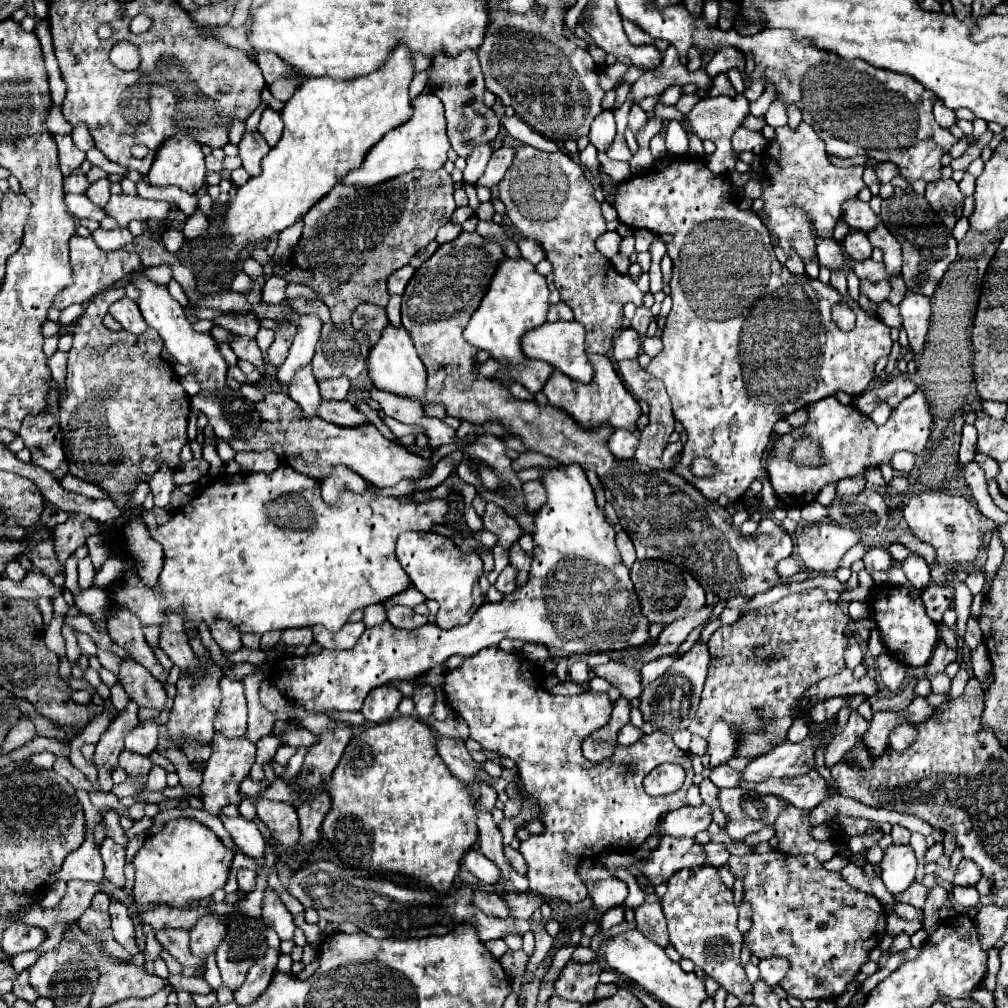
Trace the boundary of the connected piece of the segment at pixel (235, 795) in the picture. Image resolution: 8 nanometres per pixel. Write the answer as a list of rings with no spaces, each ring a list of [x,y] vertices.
[[[216,732],[214,740],[212,740],[212,756],[204,762],[204,782],[200,784],[200,796],[202,796],[202,802],[204,802],[204,810],[208,810],[210,814],[216,816],[216,812],[226,806],[226,804],[238,804],[241,803],[242,796],[238,792],[238,784],[240,780],[244,780],[252,768],[252,762],[254,762],[254,756],[256,756],[256,746],[240,736],[240,738],[226,738],[224,734]]]

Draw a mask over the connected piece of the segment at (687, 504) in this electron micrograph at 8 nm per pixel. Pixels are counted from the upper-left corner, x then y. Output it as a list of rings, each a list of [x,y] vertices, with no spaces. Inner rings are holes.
[[[462,232],[456,240],[438,246],[410,278],[402,296],[402,326],[412,336],[418,356],[428,370],[426,400],[444,404],[448,416],[458,420],[472,424],[498,422],[512,436],[520,438],[526,448],[558,462],[578,462],[584,470],[594,470],[638,558],[660,558],[684,568],[696,576],[706,592],[714,592],[720,600],[736,596],[752,598],[778,584],[786,584],[788,580],[776,572],[776,564],[792,554],[792,538],[778,522],[760,522],[754,542],[754,536],[742,536],[730,526],[730,512],[726,508],[704,500],[696,488],[688,486],[676,474],[656,470],[654,478],[644,468],[636,470],[634,460],[612,458],[606,446],[612,428],[580,432],[564,412],[552,406],[538,406],[534,400],[516,400],[500,382],[474,382],[472,366],[478,348],[472,348],[464,340],[462,330],[488,292],[490,280],[504,258],[506,252],[498,238],[488,244],[476,232]],[[466,282],[472,282],[472,286],[466,286]]]

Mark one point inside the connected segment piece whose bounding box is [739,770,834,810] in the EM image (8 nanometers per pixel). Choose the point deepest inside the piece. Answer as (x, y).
(807, 791)

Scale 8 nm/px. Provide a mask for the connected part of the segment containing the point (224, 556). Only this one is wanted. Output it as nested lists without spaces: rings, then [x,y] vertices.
[[[280,464],[272,474],[258,474],[258,472],[238,472],[226,478],[216,480],[214,484],[208,484],[198,496],[194,496],[188,504],[184,504],[182,508],[178,508],[172,518],[156,528],[148,528],[150,538],[154,538],[162,548],[164,548],[164,568],[160,572],[160,580],[154,586],[146,586],[142,582],[142,578],[138,576],[136,568],[130,568],[122,574],[122,578],[114,580],[106,592],[108,592],[108,602],[128,608],[130,612],[134,612],[138,616],[138,620],[142,622],[142,626],[156,626],[162,628],[168,622],[168,614],[178,614],[182,620],[192,622],[194,626],[194,634],[198,634],[198,626],[200,622],[204,622],[206,626],[210,626],[214,620],[228,620],[240,634],[266,634],[272,630],[286,630],[286,628],[304,628],[304,626],[326,626],[330,632],[338,632],[348,616],[364,606],[370,604],[378,604],[388,600],[394,594],[400,594],[402,590],[406,590],[410,586],[408,574],[402,572],[400,562],[394,556],[394,546],[396,540],[402,532],[406,530],[416,530],[416,532],[430,532],[430,528],[434,524],[446,524],[446,510],[448,510],[448,500],[454,496],[448,496],[446,500],[428,500],[424,504],[416,504],[416,502],[400,502],[396,496],[388,496],[388,498],[374,498],[370,492],[364,492],[364,496],[352,496],[352,492],[346,492],[334,506],[328,506],[322,502],[320,496],[320,482],[318,480],[308,480],[308,476],[300,476],[298,472],[294,472],[292,468],[288,468],[286,464]]]

